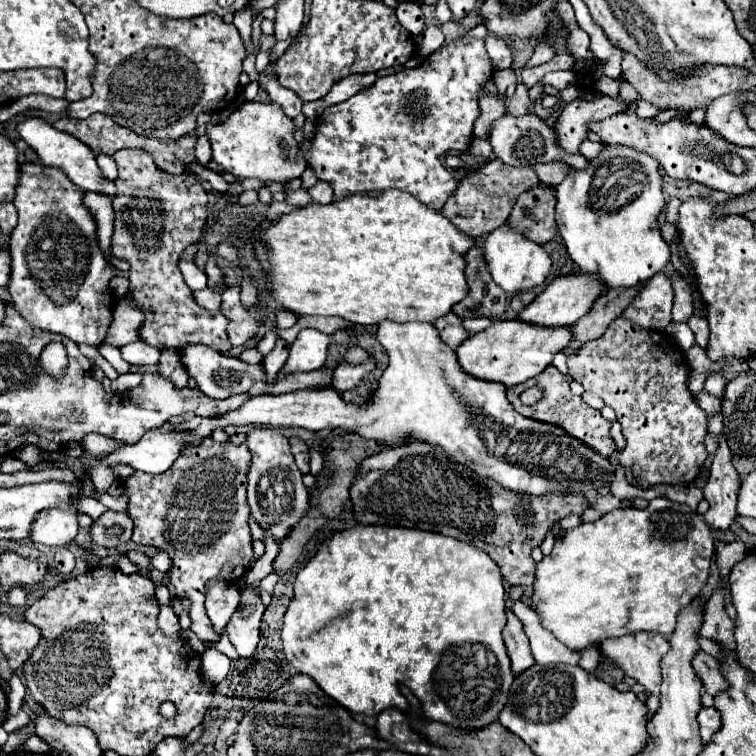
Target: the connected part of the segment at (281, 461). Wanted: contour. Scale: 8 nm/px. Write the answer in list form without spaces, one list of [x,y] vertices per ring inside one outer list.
[[[254,428],[248,434],[248,448],[252,452],[252,466],[248,470],[246,500],[250,506],[250,516],[258,522],[262,530],[270,530],[276,544],[280,544],[292,526],[308,514],[310,492],[302,482],[302,474],[292,458],[288,438],[284,438],[276,428]]]

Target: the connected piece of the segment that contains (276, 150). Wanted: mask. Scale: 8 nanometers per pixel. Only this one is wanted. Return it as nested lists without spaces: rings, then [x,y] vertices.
[[[244,102],[224,124],[208,124],[206,134],[212,142],[212,158],[236,178],[288,182],[306,170],[302,154],[306,138],[274,102]]]

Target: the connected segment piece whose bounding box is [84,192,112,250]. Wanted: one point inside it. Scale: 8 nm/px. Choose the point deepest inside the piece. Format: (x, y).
(97, 204)

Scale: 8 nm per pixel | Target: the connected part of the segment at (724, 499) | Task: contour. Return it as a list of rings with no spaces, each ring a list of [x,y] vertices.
[[[722,414],[714,416],[708,422],[708,430],[718,434],[720,448],[712,458],[710,478],[704,486],[704,498],[710,504],[710,510],[704,514],[704,520],[716,530],[728,530],[736,516],[736,502],[738,502],[738,488],[740,488],[740,474],[732,466],[730,450],[722,434]]]

